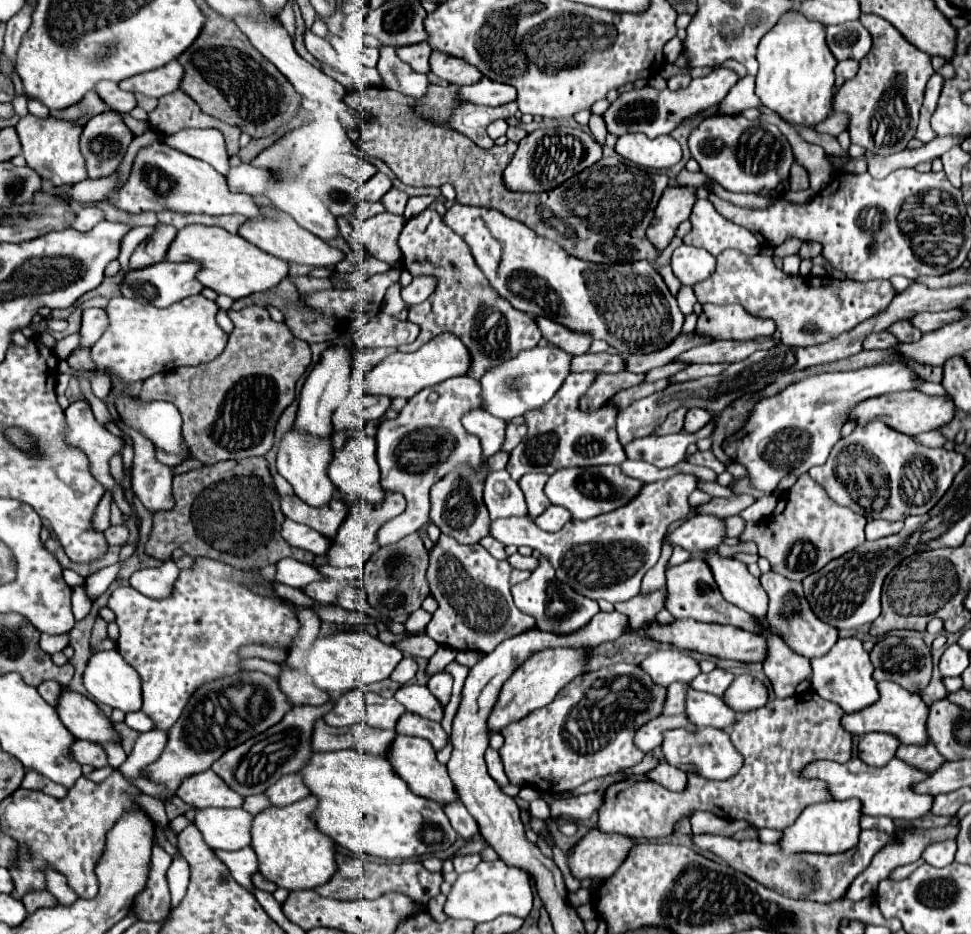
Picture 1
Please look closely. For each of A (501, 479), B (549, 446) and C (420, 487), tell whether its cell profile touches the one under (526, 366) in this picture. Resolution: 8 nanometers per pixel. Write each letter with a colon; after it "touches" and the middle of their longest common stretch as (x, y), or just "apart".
A: apart
B: touches (551, 397)
C: touches (479, 393)

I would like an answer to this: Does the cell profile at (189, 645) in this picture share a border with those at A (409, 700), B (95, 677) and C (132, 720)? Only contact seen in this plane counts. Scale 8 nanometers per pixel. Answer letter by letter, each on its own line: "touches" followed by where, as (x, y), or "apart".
A: apart
B: touches (135, 672)
C: touches (149, 717)

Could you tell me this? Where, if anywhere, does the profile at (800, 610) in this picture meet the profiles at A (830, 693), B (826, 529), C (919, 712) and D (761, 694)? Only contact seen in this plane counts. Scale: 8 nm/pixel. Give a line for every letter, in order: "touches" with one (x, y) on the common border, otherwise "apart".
A: touches (827, 651)
B: touches (785, 576)
C: apart
D: apart

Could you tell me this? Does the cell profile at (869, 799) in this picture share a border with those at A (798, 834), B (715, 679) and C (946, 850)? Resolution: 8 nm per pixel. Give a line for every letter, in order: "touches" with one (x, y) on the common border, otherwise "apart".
A: touches (852, 798)
B: apart
C: apart

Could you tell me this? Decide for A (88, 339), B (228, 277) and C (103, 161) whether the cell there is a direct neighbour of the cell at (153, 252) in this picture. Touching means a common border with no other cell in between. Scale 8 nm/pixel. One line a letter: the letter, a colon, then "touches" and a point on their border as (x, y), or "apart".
A: apart
B: touches (170, 244)
C: apart

